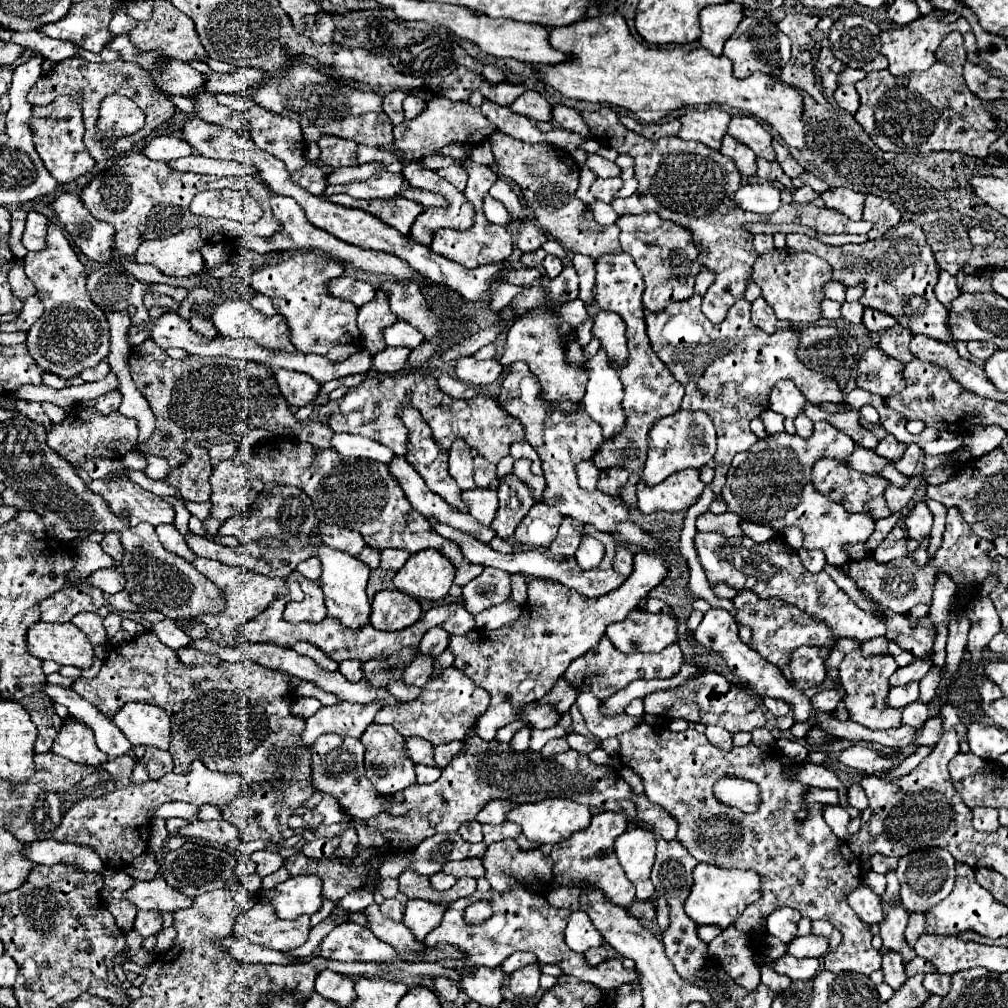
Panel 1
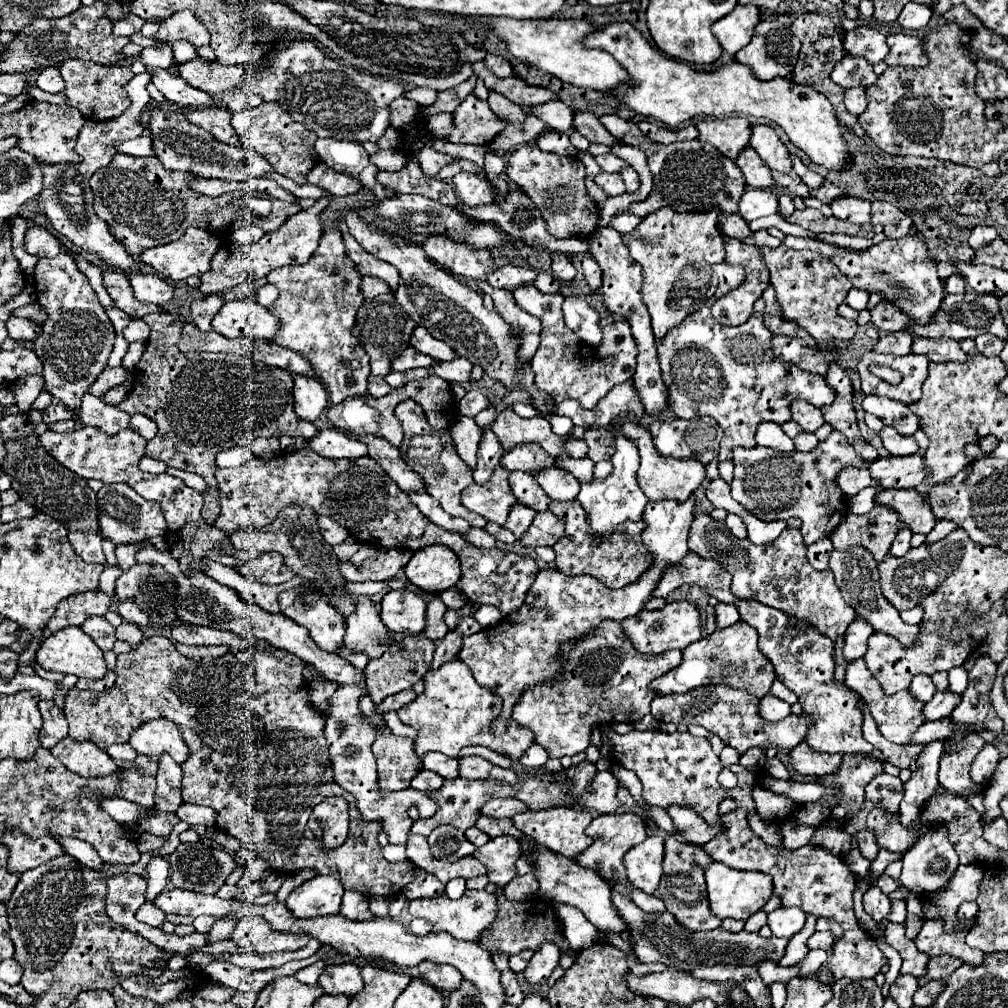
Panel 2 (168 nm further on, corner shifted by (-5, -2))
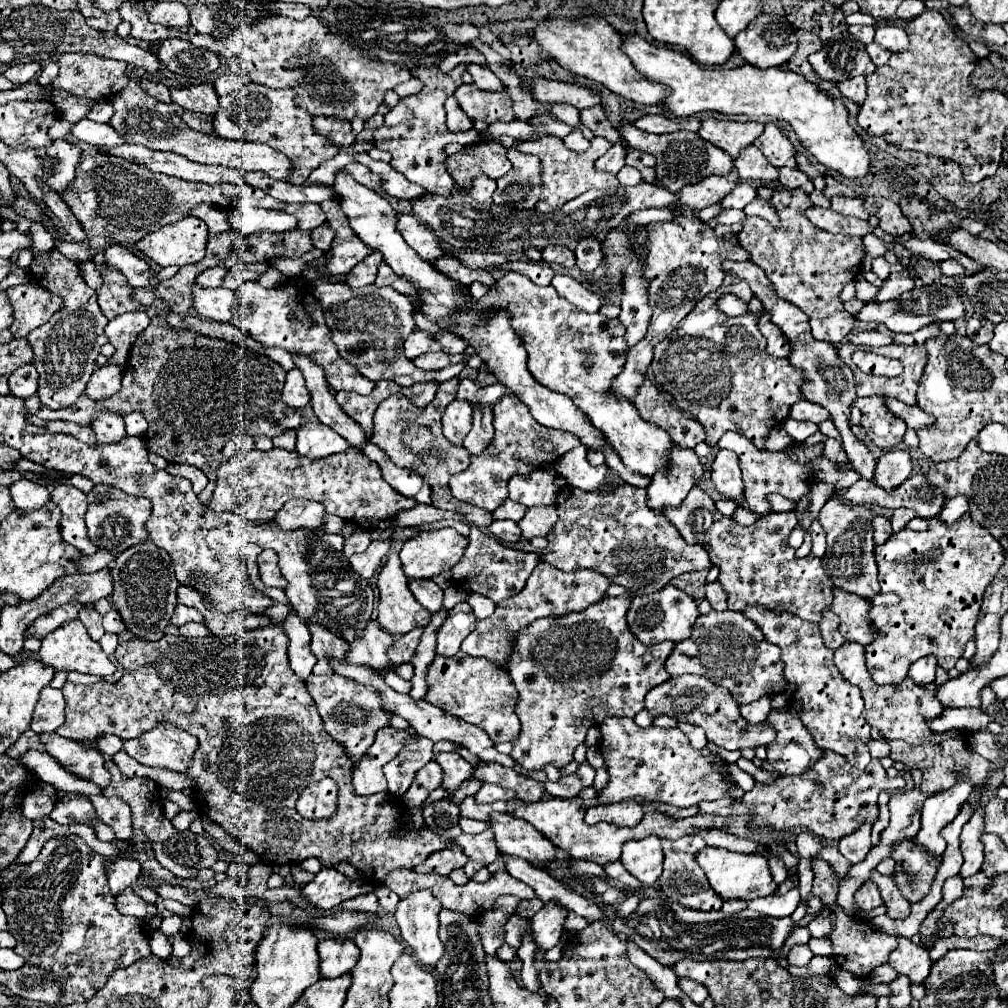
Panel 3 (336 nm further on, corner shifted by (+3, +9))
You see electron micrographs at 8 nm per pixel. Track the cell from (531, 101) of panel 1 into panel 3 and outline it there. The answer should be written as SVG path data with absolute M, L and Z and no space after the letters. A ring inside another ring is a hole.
M555 103L549 107L549 115L571 125L571 127L577 127L579 125L579 109L573 107L573 105L567 105L567 103Z

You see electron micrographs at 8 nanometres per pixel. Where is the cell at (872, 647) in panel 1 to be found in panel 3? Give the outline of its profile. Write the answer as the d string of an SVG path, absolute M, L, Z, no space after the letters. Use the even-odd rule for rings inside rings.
M965 513L953 525L931 519L929 529L923 533L903 529L901 533L891 535L887 543L875 547L875 559L879 565L881 591L897 593L901 597L901 603L895 606L873 606L869 611L872 625L879 633L871 645L865 645L865 659L871 677L879 685L901 683L907 677L909 665L927 655L935 655L939 667L947 671L953 669L955 661L963 655L965 643L973 639L973 629L981 613L983 593L993 581L993 573L997 573L1005 561L1005 553L999 541L991 533L987 533L987 529L971 521L969 513Z

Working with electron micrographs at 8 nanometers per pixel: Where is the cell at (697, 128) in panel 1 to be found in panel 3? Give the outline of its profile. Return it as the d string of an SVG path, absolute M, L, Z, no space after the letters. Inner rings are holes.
M707 117L699 129L699 135L717 145L719 149L727 151L731 157L737 157L739 151L747 145L751 145L755 141L755 137L759 137L759 133L763 131L761 123L753 123L753 121L719 121L713 117Z

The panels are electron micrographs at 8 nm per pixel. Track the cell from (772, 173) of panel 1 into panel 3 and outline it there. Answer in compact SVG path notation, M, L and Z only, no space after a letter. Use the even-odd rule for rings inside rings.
M781 167L779 169L779 183L789 187L789 189L803 189L805 193L811 193L813 191L813 183L807 179L807 175L799 169L787 169L787 167Z

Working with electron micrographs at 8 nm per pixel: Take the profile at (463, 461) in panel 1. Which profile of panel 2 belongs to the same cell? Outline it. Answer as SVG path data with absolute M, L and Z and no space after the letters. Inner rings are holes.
M457 416L455 424L451 426L451 436L457 448L457 454L475 470L475 460L477 460L477 446L481 440L483 430L477 426L475 418L469 416Z

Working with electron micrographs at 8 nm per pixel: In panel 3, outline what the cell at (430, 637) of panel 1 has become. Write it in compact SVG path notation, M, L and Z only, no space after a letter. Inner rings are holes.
M415 579L409 581L409 589L415 595L415 599L431 613L437 613L443 609L443 589L435 585L431 579Z

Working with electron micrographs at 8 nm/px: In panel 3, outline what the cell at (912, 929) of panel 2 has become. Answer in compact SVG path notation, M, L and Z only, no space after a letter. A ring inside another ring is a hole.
M873 871L871 881L877 883L877 887L881 891L881 897L887 905L887 915L889 917L903 919L903 917L911 915L911 903L901 895L901 891L899 891L893 877L885 877L885 875L879 875L877 871Z

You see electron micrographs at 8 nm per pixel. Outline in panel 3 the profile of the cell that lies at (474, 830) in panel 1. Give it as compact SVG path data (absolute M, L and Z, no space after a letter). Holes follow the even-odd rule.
M461 817L459 827L463 829L463 833L481 833L481 831L485 831L489 825L483 823L483 821L473 821L473 819L463 819L463 817Z

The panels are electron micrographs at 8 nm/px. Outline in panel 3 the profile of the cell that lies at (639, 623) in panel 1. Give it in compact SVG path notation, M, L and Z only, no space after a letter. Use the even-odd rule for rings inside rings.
M667 585L657 593L633 597L627 611L627 625L643 645L655 645L661 641L679 643L691 635L691 625L695 623L697 617L699 617L699 611L697 611L695 599L683 593L681 589Z

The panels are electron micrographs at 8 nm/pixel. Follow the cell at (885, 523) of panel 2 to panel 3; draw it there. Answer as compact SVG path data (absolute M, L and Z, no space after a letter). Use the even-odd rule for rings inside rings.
M875 515L873 517L873 531L875 531L875 545L883 545L889 537L891 537L891 525L889 525L889 519L887 517L881 517L881 515Z

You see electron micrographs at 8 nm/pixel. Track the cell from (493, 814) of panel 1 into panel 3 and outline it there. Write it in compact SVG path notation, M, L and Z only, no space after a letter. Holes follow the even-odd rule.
M485 783L479 791L477 791L477 795L475 795L475 799L479 801L479 803L491 803L491 801L509 801L509 799L513 799L515 797L515 793L511 793L509 789L503 789L503 787L499 787L499 785L489 785L489 783Z

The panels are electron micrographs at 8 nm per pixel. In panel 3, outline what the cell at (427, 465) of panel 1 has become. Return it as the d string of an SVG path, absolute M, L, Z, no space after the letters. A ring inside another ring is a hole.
M451 379L439 385L435 399L427 407L416 407L406 396L401 393L391 395L389 399L385 399L377 413L375 413L375 427L373 427L373 435L371 441L375 441L375 445L379 445L379 449L383 449L383 453L387 453L387 457L399 465L399 467L407 467L415 473L419 473L431 487L431 501L435 507L439 509L449 509L449 511L457 511L461 513L467 523L477 525L477 527L487 527L493 517L489 511L473 507L469 503L457 501L451 491L449 491L449 479L451 475L467 469L469 465L469 453L465 447L459 445L451 445L443 433L441 433L441 415L447 405L455 399L455 389L459 385L459 379Z

